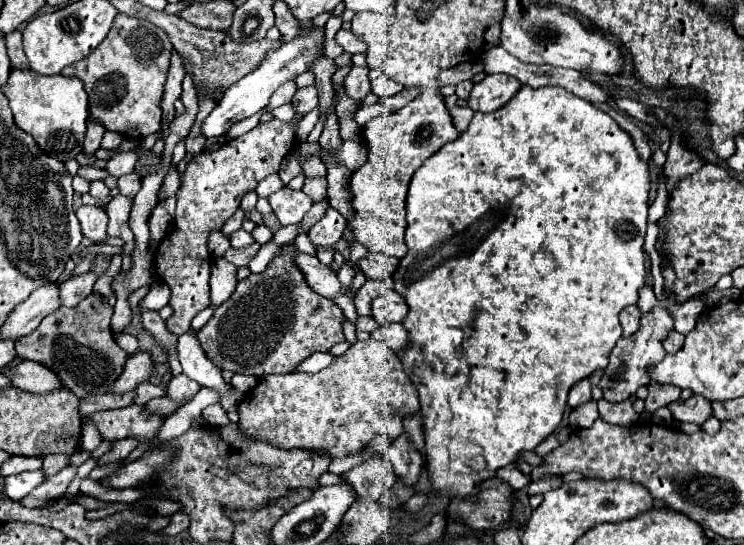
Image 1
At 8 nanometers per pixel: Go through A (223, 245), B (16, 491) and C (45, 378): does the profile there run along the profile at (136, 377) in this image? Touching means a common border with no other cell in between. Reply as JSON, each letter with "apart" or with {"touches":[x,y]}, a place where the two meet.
{"A":"apart","B":"apart","C":"apart"}

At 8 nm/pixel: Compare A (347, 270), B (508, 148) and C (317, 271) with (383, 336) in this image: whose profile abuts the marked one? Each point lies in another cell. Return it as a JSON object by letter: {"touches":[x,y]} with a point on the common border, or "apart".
{"A":"apart","B":{"touches":[408,336]},"C":"apart"}

